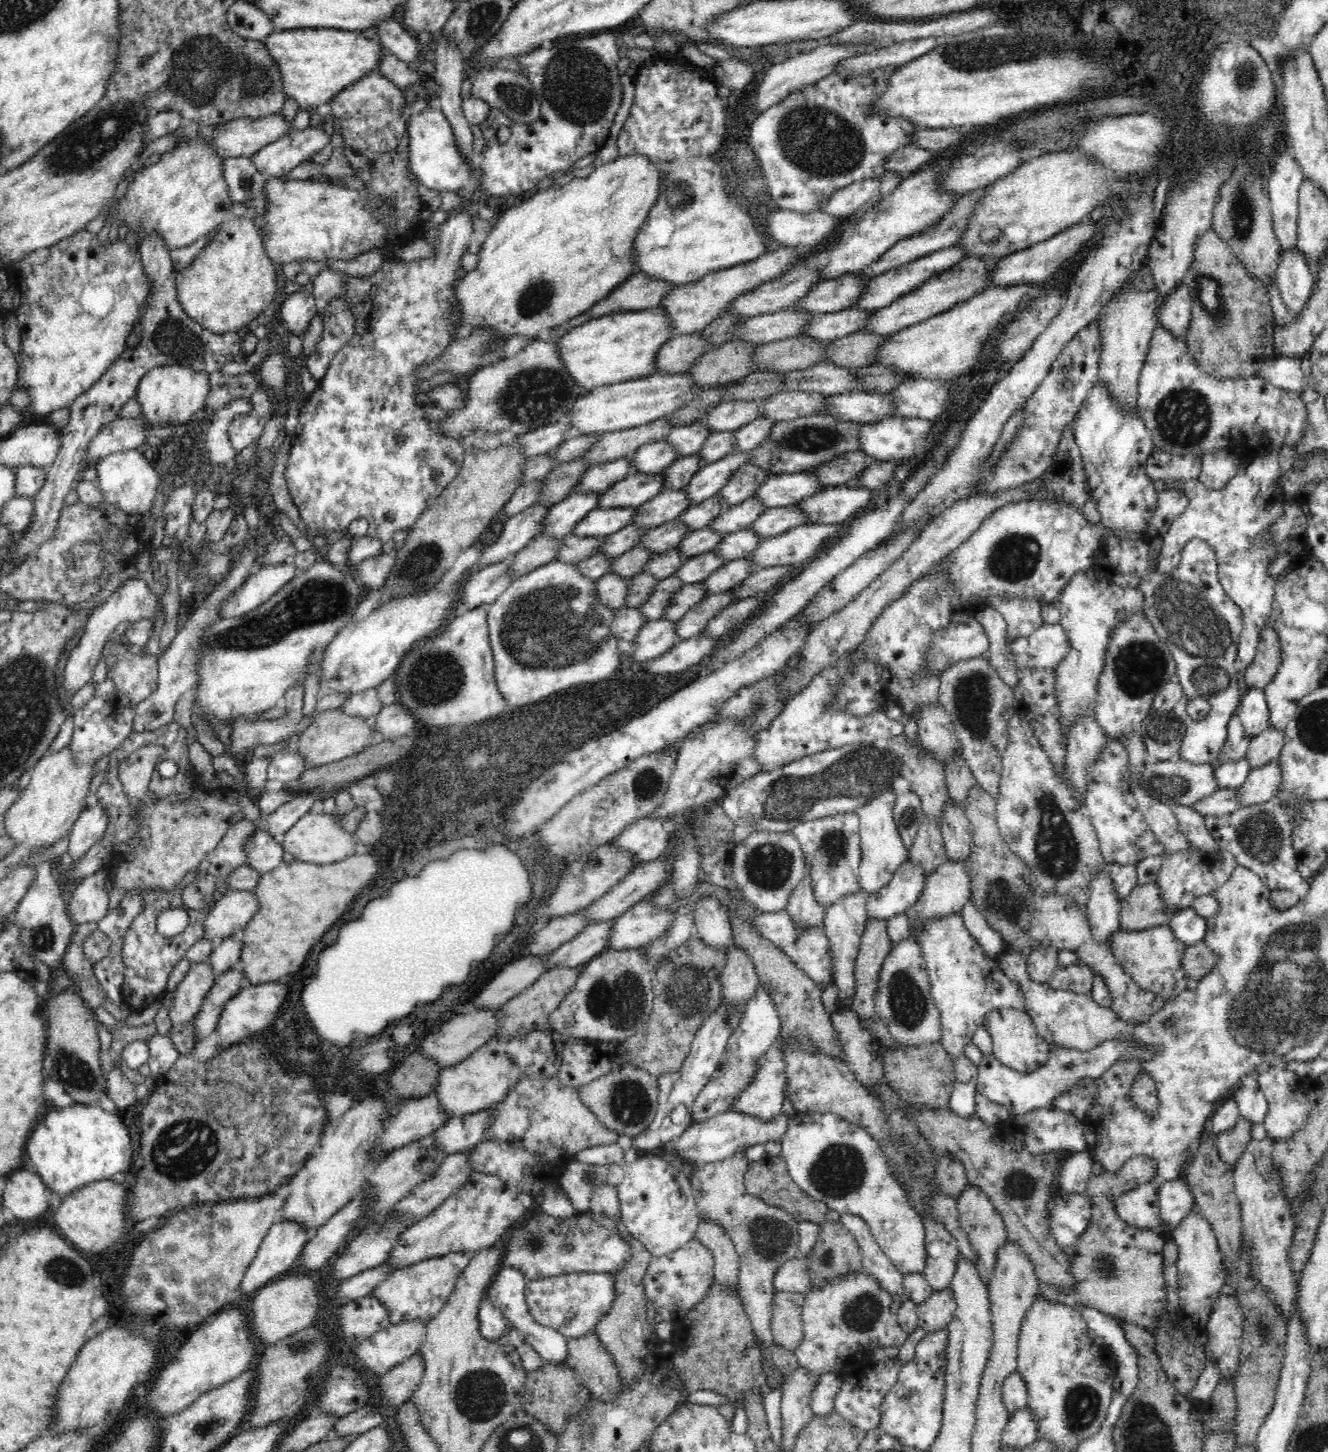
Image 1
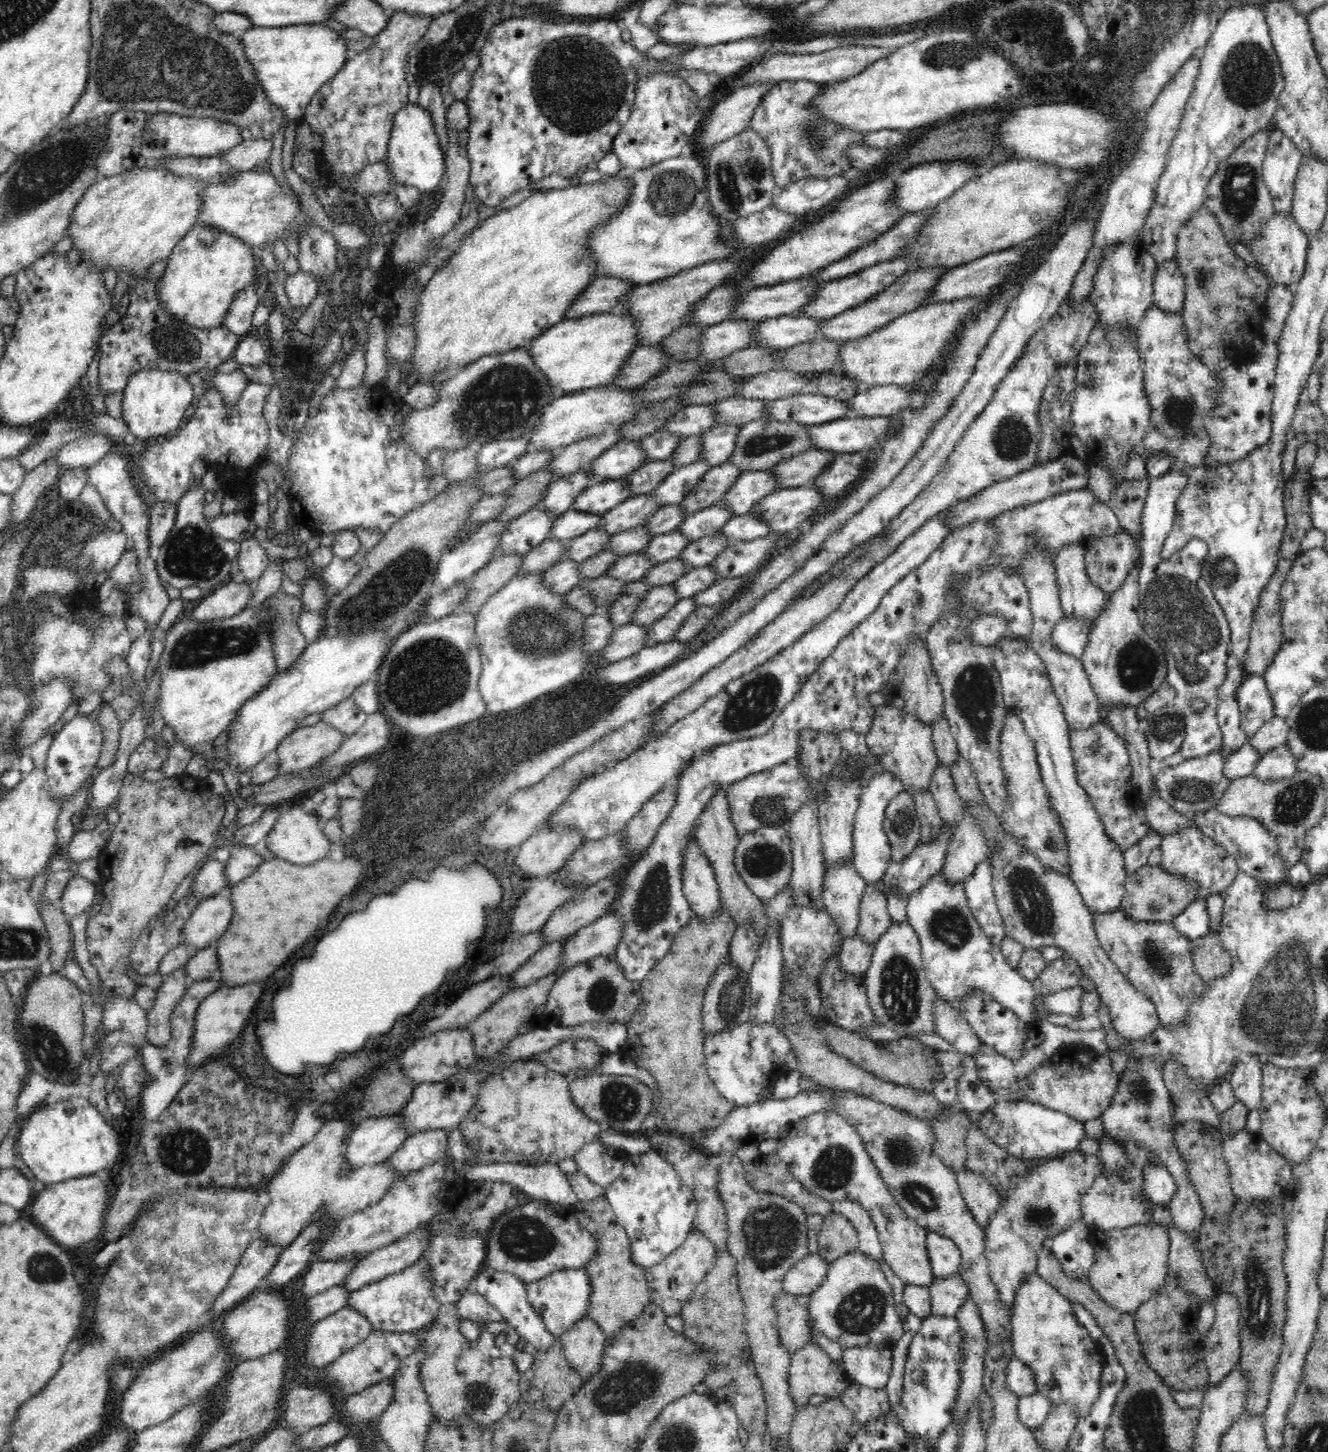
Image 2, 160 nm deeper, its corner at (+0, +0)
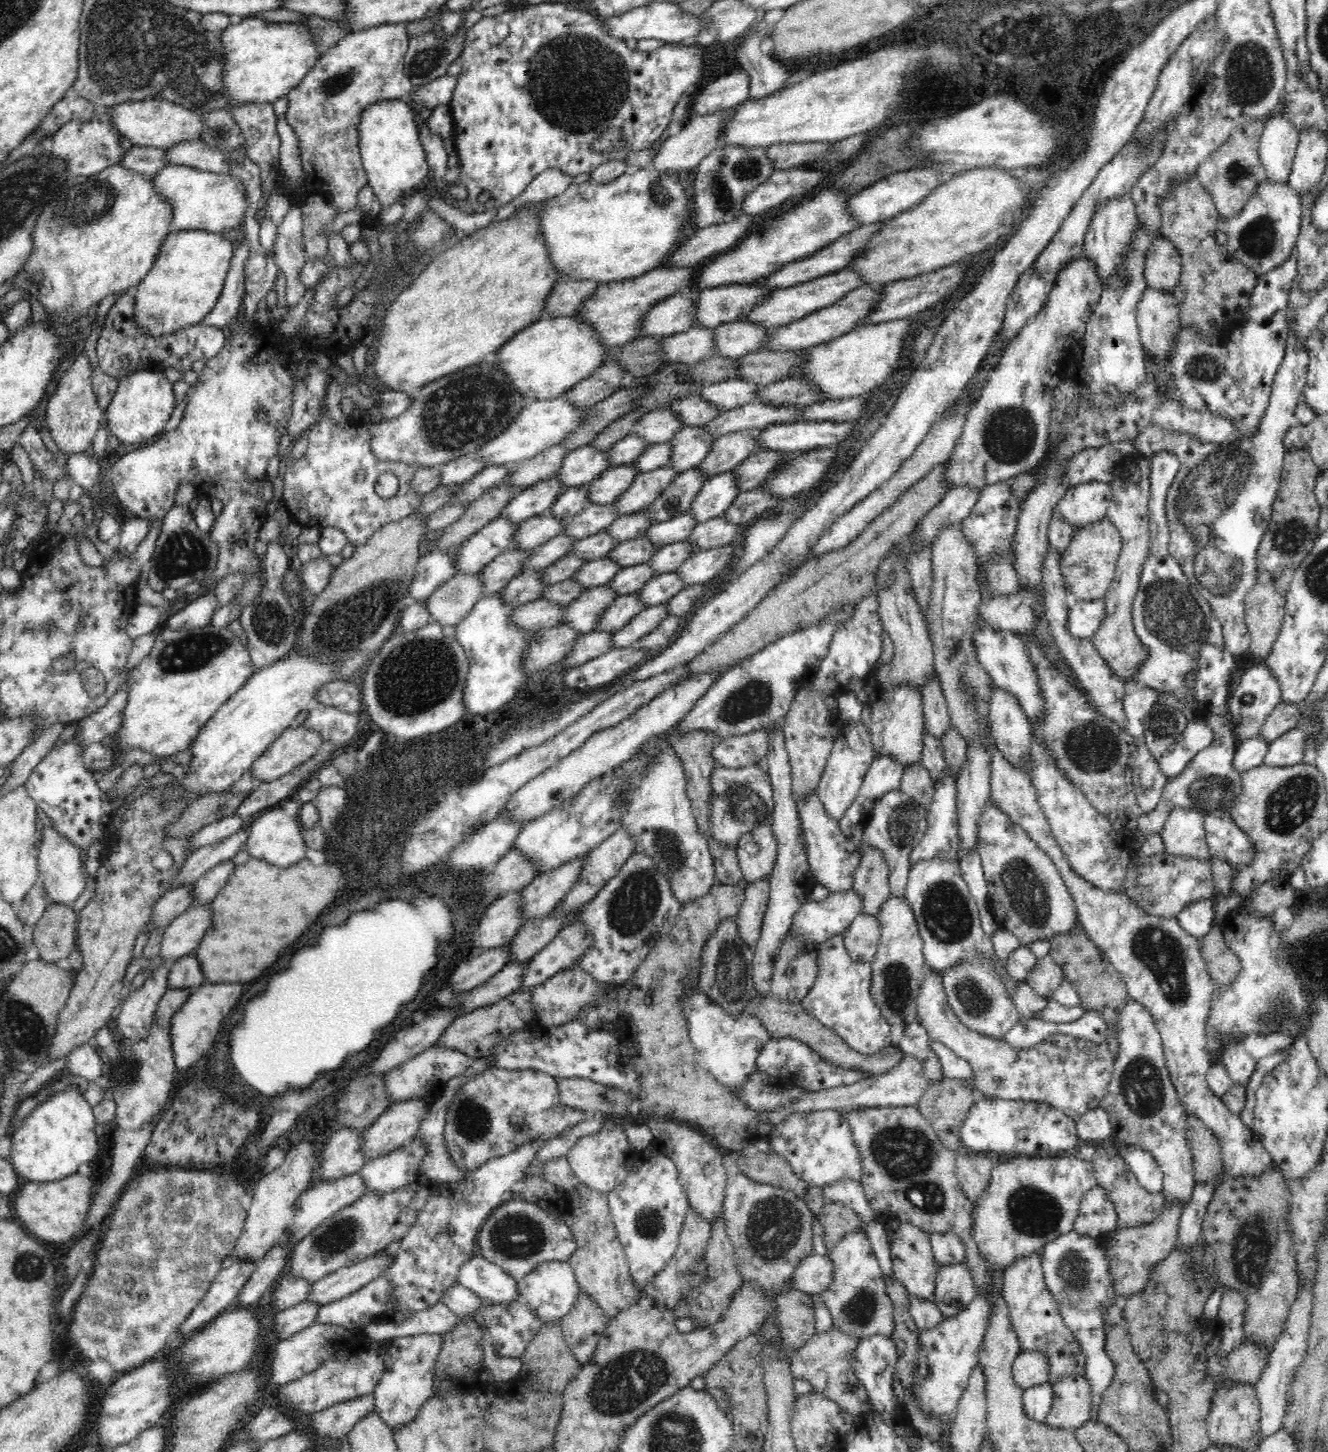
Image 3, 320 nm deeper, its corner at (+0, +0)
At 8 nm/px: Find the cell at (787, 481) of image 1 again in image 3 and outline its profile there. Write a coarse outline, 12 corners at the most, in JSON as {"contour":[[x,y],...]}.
{"contour":[[733,472],[713,475],[689,513],[700,522],[724,517],[740,494]]}

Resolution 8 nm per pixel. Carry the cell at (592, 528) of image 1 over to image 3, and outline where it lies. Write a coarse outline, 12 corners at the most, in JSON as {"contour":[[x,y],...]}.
{"contour":[[549,514],[518,523],[512,549],[532,551],[562,535],[566,525]]}

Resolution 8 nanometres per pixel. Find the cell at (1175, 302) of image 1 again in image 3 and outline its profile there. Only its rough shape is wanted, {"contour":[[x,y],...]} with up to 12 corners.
{"contour":[[1158,235],[1146,252],[1148,288],[1173,292],[1181,256]]}

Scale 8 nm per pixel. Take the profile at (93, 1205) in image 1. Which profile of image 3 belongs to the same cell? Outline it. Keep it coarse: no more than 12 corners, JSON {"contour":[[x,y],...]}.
{"contour":[[92,1180],[28,1181],[13,1218],[48,1242],[84,1230]]}

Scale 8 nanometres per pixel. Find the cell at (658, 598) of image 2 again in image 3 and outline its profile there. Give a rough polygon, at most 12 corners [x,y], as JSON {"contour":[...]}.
{"contour":[[618,595],[596,624],[614,632],[646,607],[637,596]]}

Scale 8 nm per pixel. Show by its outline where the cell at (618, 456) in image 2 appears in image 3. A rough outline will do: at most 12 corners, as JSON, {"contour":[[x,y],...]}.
{"contour":[[584,445],[566,453],[555,478],[582,487],[610,467],[606,450]]}

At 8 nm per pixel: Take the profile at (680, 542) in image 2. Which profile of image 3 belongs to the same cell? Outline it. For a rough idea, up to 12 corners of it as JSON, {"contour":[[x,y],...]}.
{"contour":[[642,535],[618,543],[606,558],[621,567],[652,560],[654,542]]}

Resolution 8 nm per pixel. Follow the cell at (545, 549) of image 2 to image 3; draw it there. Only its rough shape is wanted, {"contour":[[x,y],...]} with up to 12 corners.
{"contour":[[510,550],[479,572],[483,596],[522,574],[532,551]]}

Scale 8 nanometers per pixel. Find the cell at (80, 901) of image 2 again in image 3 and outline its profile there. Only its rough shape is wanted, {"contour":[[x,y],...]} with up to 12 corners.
{"contour":[[39,832],[45,896],[73,906],[86,888],[83,855],[63,834]]}

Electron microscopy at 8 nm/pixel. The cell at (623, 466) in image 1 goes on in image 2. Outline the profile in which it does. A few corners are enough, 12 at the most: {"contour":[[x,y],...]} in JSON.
{"contour":[[587,471],[558,477],[536,509],[560,515],[594,482]]}

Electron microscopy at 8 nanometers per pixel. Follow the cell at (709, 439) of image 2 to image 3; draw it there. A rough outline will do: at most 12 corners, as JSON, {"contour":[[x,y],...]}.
{"contour":[[682,427],[669,440],[667,466],[698,467],[715,438],[701,427]]}

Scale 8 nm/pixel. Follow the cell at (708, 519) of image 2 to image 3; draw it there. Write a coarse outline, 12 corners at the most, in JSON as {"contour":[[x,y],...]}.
{"contour":[[690,514],[657,522],[646,532],[656,547],[687,541],[698,526]]}

